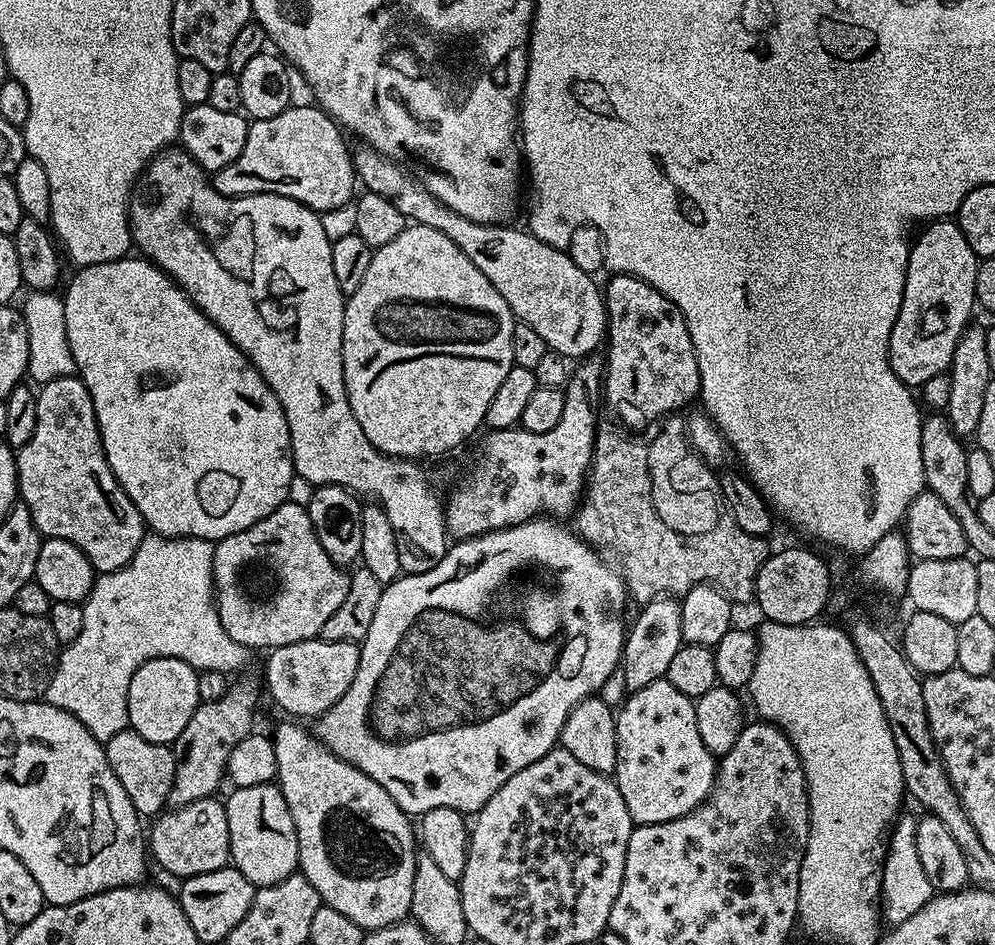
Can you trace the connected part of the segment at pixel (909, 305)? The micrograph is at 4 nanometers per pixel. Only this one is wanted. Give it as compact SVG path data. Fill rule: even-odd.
M937 218L917 240L911 241L906 266L906 286L898 318L890 330L888 361L903 384L919 386L952 367L958 338L969 327L972 308L977 307L974 278L978 258L966 242L955 219Z

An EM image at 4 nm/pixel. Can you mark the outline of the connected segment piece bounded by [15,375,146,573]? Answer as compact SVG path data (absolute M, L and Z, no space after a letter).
M79 375L54 378L49 384L43 385L39 391L37 391L34 396L34 403L36 406L34 434L30 434L30 442L26 442L26 446L22 446L15 453L16 487L18 489L19 499L30 510L30 514L34 518L34 526L40 531L41 537L62 538L66 542L78 546L78 550L82 550L82 554L86 554L86 558L91 562L93 569L95 569L97 573L118 570L122 566L126 566L130 563L134 558L134 550L138 550L138 546L145 538L146 525L144 519L140 517L140 511L134 506L134 502L130 502L130 498L124 493L122 486L116 481L114 474L110 470L110 466L106 462L106 454L104 453L102 438L98 430L98 422L94 414L94 402L90 398L86 386L80 381Z

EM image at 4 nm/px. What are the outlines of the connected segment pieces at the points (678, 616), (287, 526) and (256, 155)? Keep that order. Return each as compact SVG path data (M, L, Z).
M662 595L654 600L649 600L643 605L644 608L636 616L636 621L631 621L624 637L624 652L620 655L619 675L628 687L629 693L642 690L642 686L650 686L650 682L665 679L670 670L670 662L674 654L678 654L680 645L684 643L682 638L682 614L680 613L680 600Z
M286 502L282 506L278 506L278 510L266 514L266 518L254 522L254 526L250 526L238 534L230 534L214 547L212 585L216 587L216 609L220 612L222 626L226 626L226 634L230 634L230 638L234 638L234 642L238 642L250 650L256 650L256 648L271 650L290 646L294 642L317 639L322 630L322 622L326 622L326 618L330 618L330 614L334 614L334 610L338 610L338 606L342 606L342 602L346 599L346 590L350 590L349 573L341 565L335 564L330 558L330 554L326 554L326 550L322 550L322 542L318 542L318 534L314 534L314 526L308 517L307 507L303 503L292 503Z
M311 103L298 104L282 110L282 114L274 114L274 118L249 123L242 154L211 177L212 184L223 196L269 192L296 200L317 214L333 212L353 203L358 181L352 152L344 141L345 133L323 108Z

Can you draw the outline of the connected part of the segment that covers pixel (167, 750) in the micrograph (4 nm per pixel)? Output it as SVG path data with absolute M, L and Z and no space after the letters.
M127 727L108 739L104 753L110 762L110 770L114 770L118 782L122 782L122 790L126 790L130 802L134 802L134 810L141 817L152 818L165 811L176 773L176 753L169 745L146 742L142 734Z

